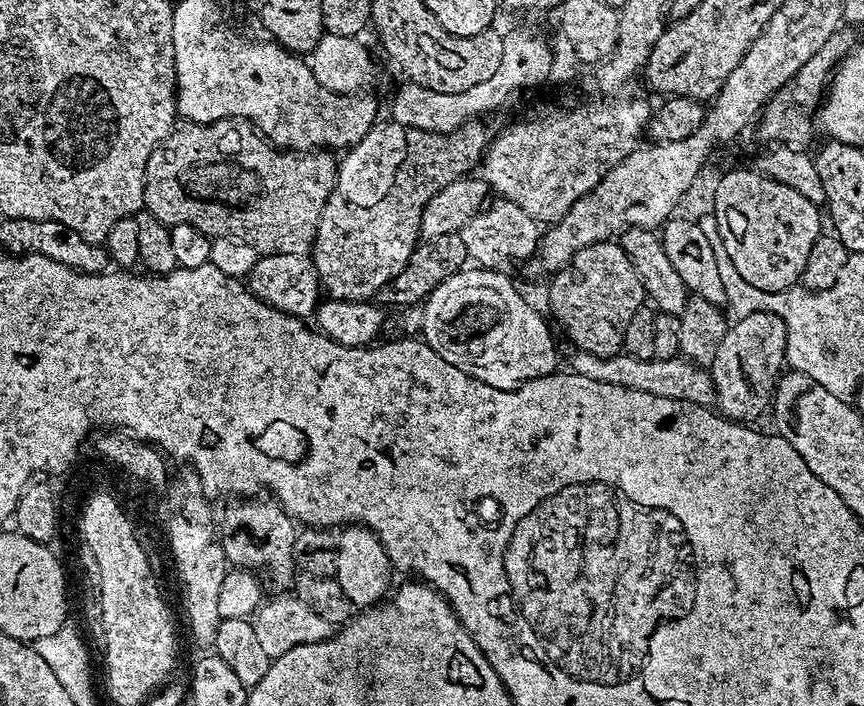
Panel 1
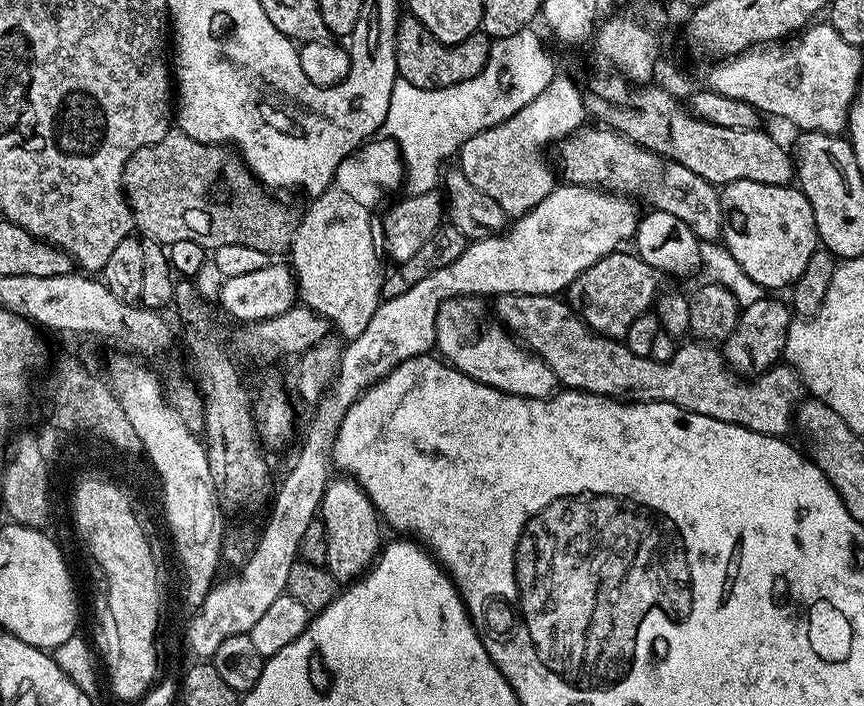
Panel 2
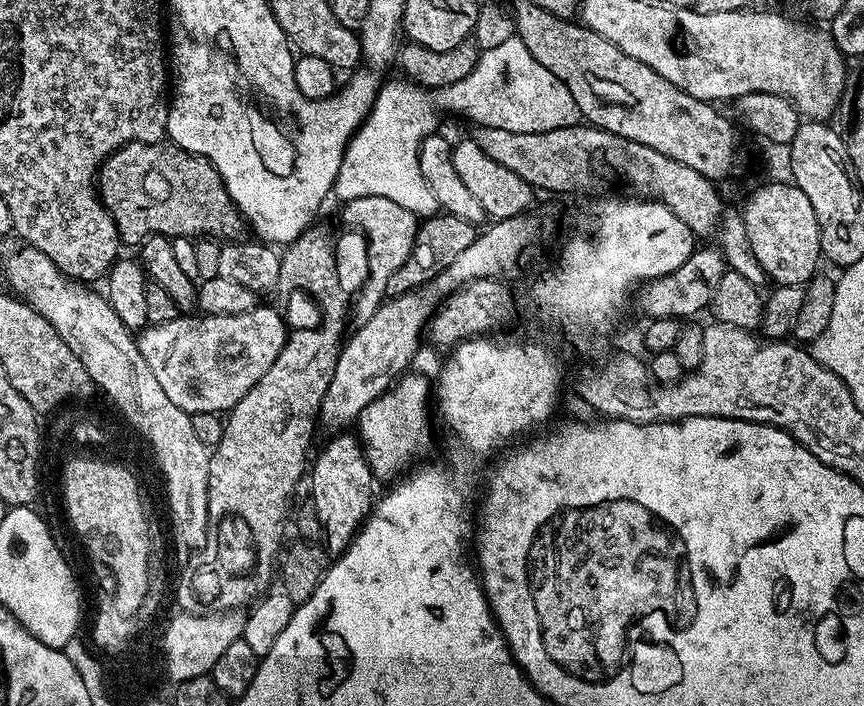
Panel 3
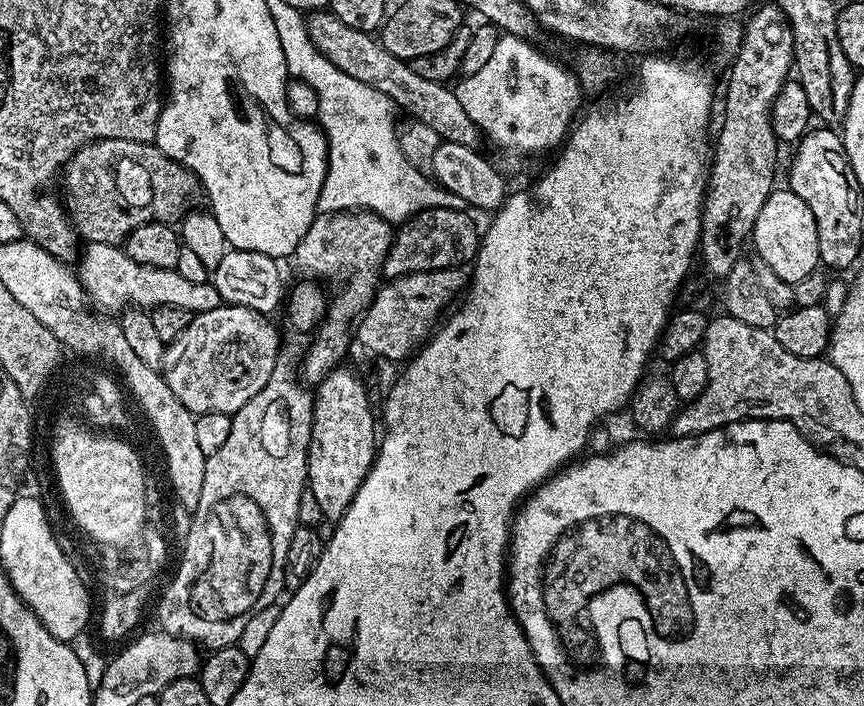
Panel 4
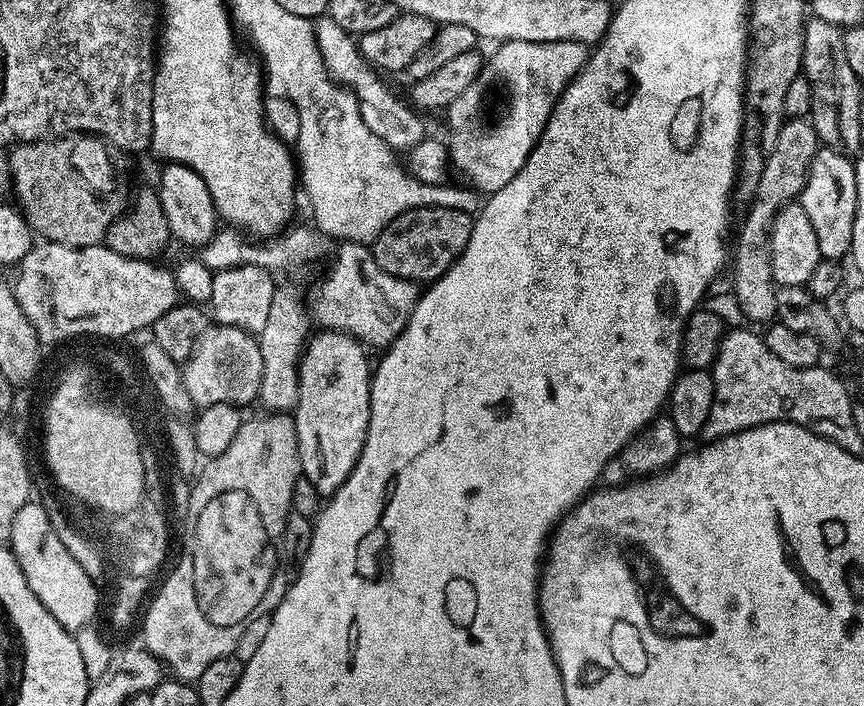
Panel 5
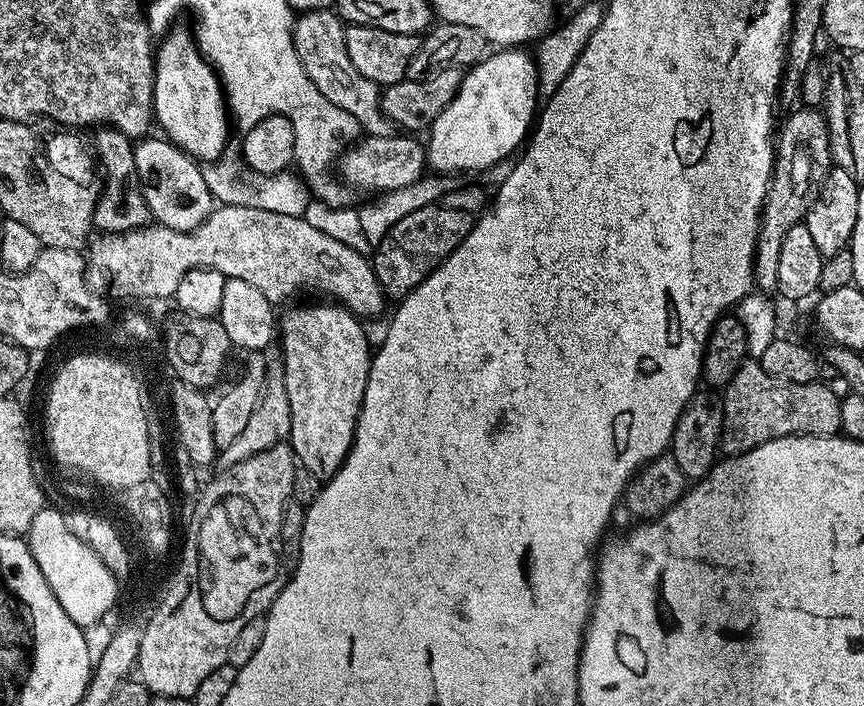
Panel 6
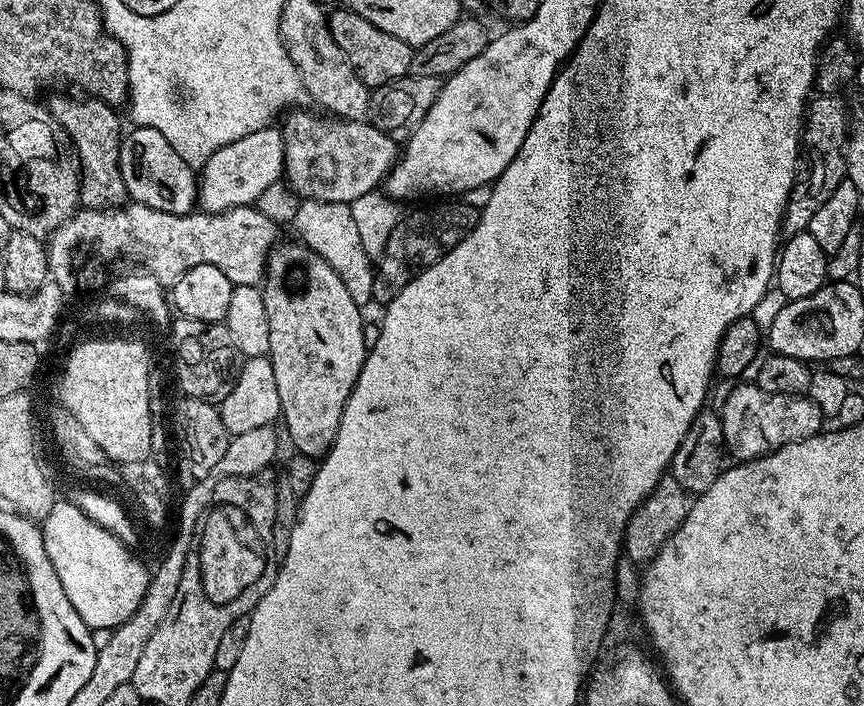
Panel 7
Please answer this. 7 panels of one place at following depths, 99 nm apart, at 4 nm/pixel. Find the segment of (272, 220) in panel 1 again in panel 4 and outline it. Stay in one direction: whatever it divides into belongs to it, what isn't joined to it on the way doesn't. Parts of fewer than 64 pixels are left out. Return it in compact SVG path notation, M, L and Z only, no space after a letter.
M95 140L92 144L87 144L86 147L78 149L62 169L62 184L63 180L62 203L64 210L68 213L68 218L72 221L73 228L76 229L77 237L88 244L115 244L120 246L123 245L129 234L136 227L140 227L143 224L164 223L171 226L175 225L193 207L192 199L195 198L196 192L198 196L198 181L191 170L182 167L178 162L174 162L170 157L162 154L162 150L157 148L155 143L143 144L133 140Z

